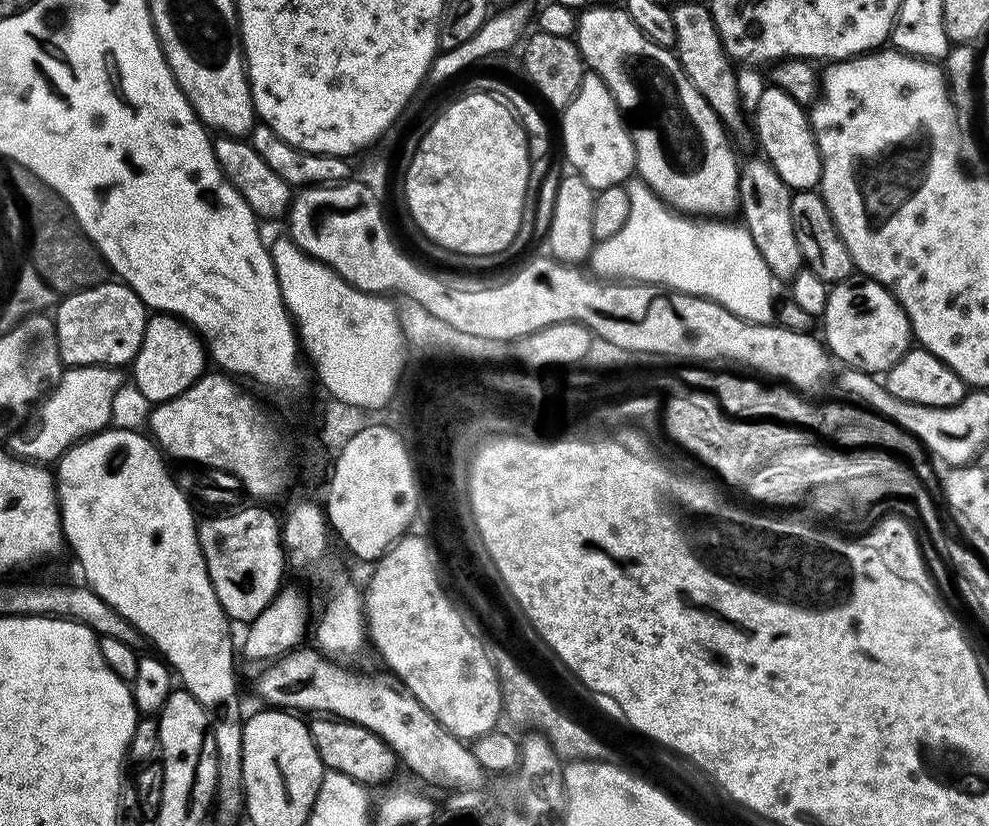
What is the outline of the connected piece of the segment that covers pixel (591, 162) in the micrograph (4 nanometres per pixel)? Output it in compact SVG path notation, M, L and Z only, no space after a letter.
M595 74L585 75L575 98L563 109L564 152L578 175L593 190L624 184L636 167L636 151L632 133L616 105L616 99Z

